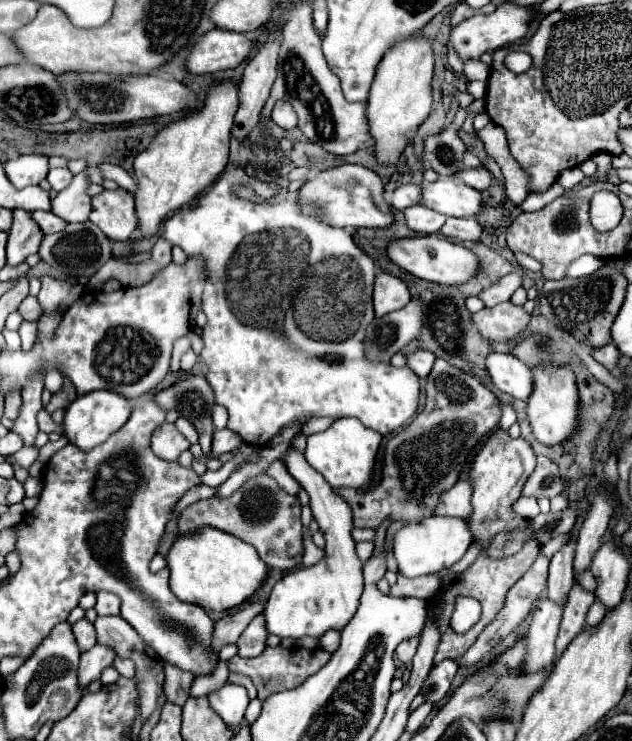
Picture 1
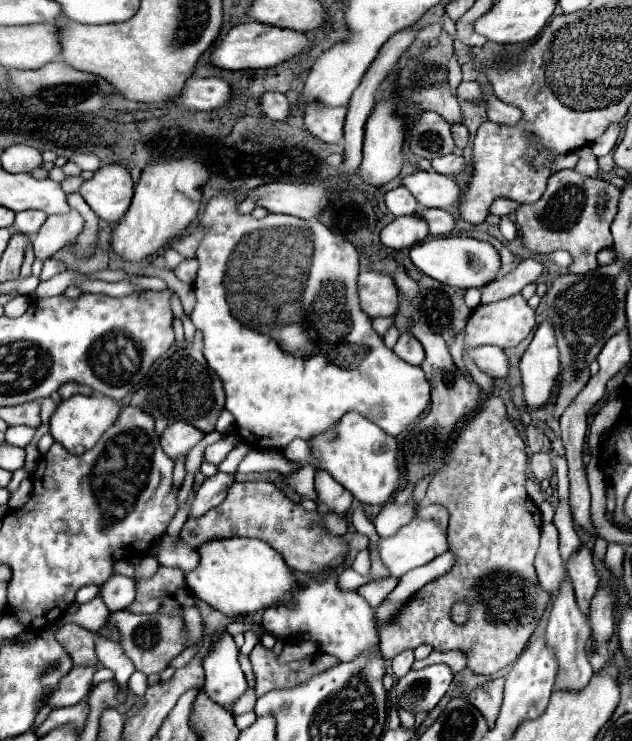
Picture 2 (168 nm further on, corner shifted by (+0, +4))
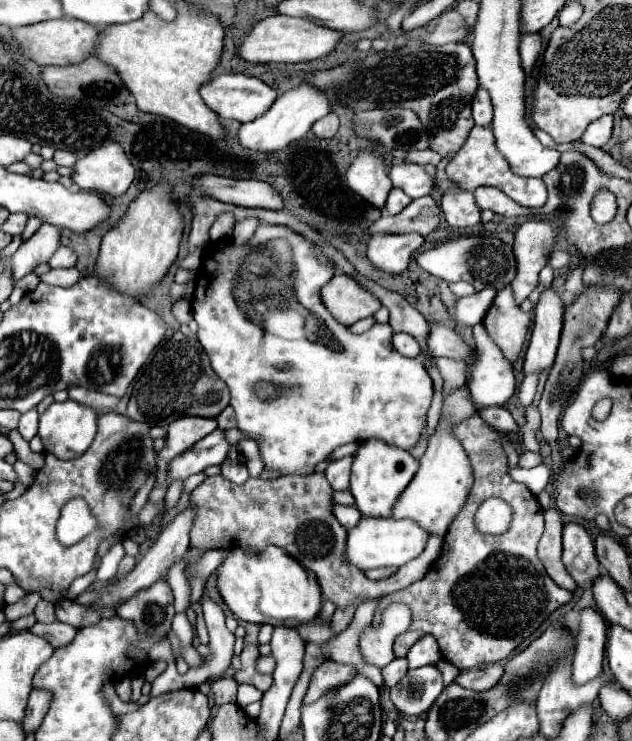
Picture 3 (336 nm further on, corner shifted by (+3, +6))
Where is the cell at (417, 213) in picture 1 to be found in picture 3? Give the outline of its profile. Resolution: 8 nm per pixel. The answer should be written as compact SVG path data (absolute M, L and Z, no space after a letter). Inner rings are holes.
M375 234L367 242L367 258L387 274L403 274L423 242L419 234Z

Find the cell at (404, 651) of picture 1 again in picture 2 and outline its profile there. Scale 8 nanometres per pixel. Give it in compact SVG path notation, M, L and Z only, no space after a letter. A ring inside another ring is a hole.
M404 650L404 652L400 652L398 656L392 658L392 672L394 672L398 678L406 676L406 674L410 672L412 662L414 662L414 650Z

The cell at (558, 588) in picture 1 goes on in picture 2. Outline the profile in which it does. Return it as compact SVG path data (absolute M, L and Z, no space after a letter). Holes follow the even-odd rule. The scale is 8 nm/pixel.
M566 576L564 582L560 584L558 592L552 598L552 610L550 610L550 620L548 620L548 628L546 628L546 640L550 640L550 646L554 648L556 660L558 660L558 680L554 684L554 690L558 690L558 688L578 690L588 684L588 680L592 676L592 666L586 656L588 636L590 636L590 624L578 610L572 582Z

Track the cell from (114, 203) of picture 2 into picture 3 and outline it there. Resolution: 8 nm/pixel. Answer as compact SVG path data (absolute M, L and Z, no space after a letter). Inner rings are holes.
M107 144L91 150L73 164L73 182L81 190L97 190L105 196L121 196L135 178L135 168L129 162L121 144Z

